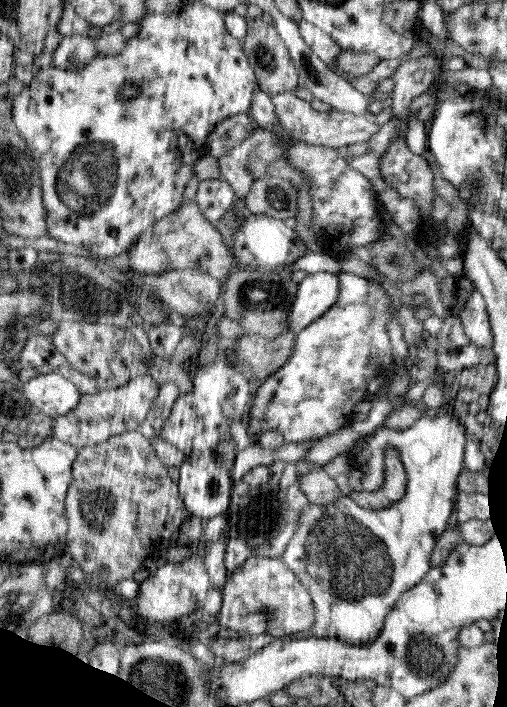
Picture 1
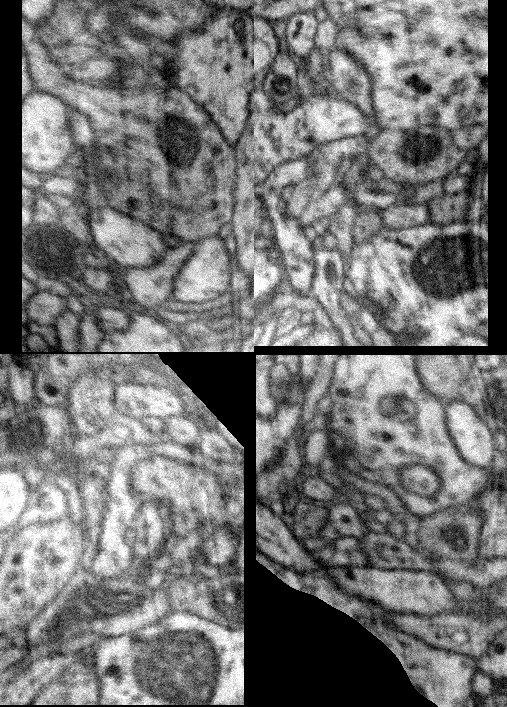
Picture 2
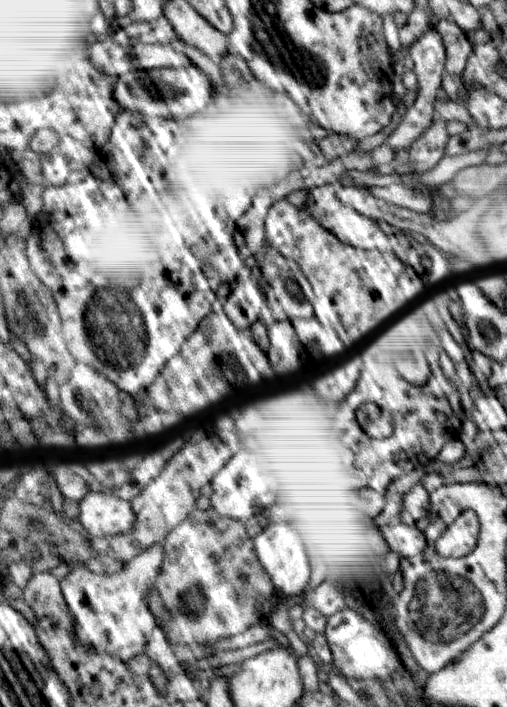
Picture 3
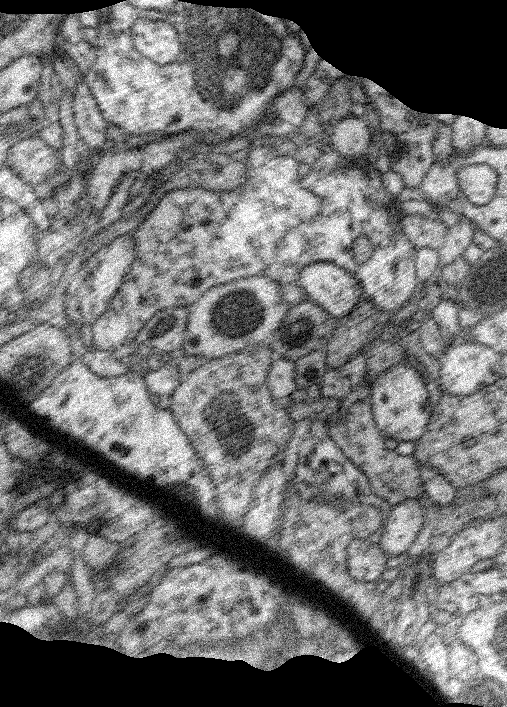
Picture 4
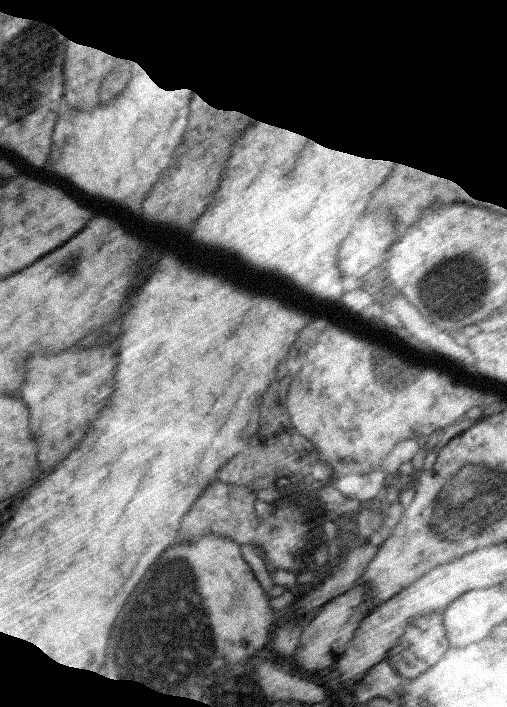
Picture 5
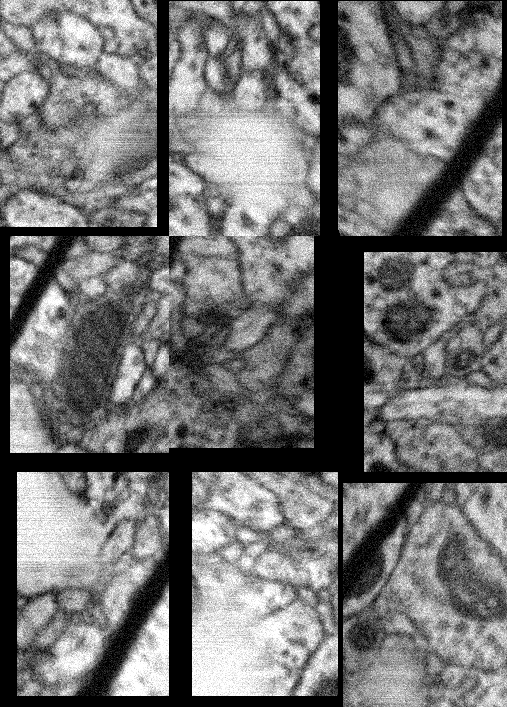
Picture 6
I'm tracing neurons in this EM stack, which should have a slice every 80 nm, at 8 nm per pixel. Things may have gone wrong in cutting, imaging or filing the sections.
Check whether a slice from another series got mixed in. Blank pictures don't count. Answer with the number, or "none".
5

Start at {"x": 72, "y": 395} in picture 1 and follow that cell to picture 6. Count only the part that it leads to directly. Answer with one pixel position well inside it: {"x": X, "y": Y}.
{"x": 196, "y": 532}

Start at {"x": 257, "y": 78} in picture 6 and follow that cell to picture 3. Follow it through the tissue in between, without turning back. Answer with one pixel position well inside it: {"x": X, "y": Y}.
{"x": 424, "y": 153}

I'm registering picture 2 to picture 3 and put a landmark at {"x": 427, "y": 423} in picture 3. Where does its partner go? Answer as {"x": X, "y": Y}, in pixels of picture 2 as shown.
{"x": 360, "y": 443}

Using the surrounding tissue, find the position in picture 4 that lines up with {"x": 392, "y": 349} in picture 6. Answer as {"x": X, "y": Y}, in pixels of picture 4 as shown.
{"x": 205, "y": 497}

